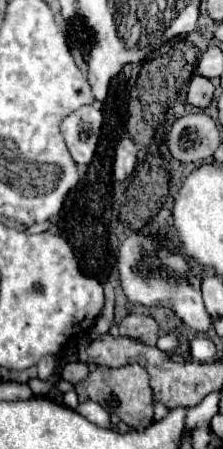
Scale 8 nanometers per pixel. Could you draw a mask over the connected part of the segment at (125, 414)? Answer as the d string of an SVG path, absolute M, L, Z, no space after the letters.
M127 364L123 368L97 368L83 382L75 386L79 400L95 400L109 412L117 414L125 424L135 430L143 430L153 422L153 390L149 384L149 374L139 364Z

